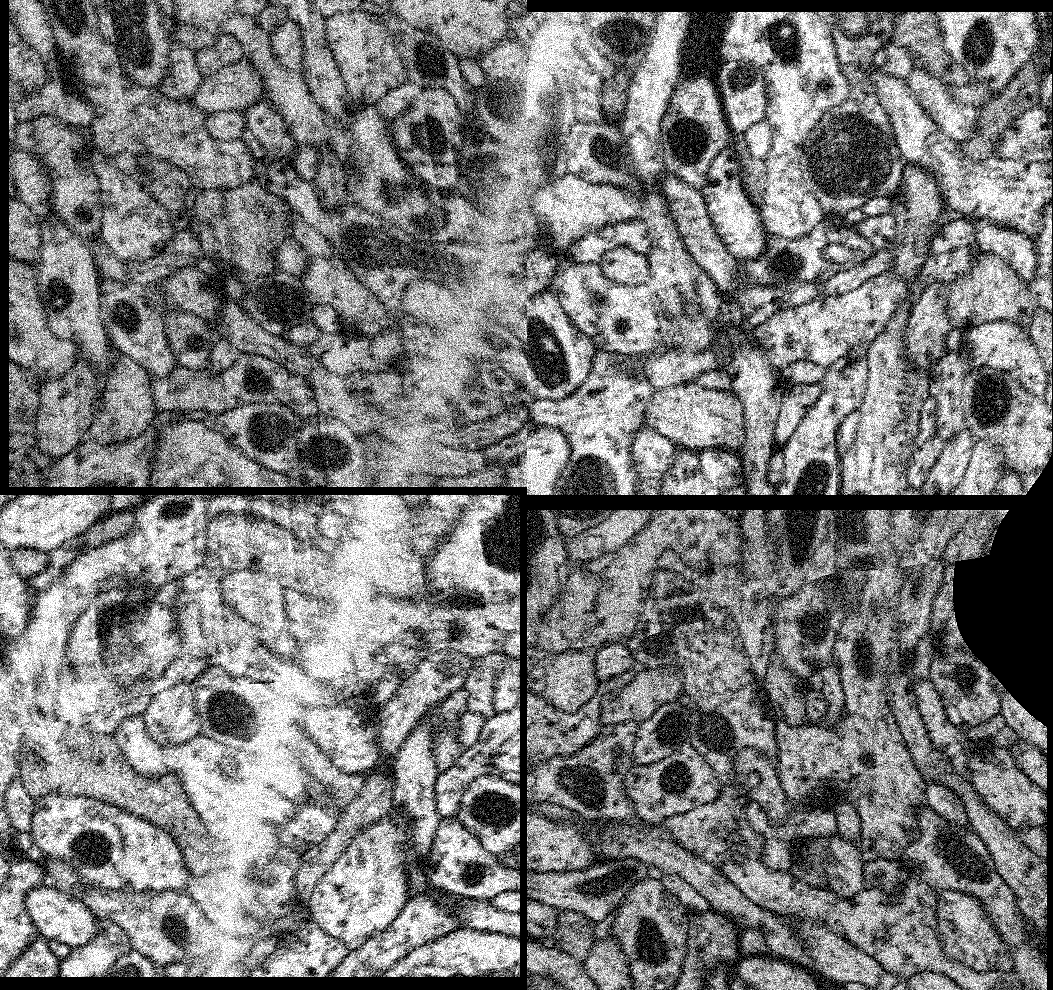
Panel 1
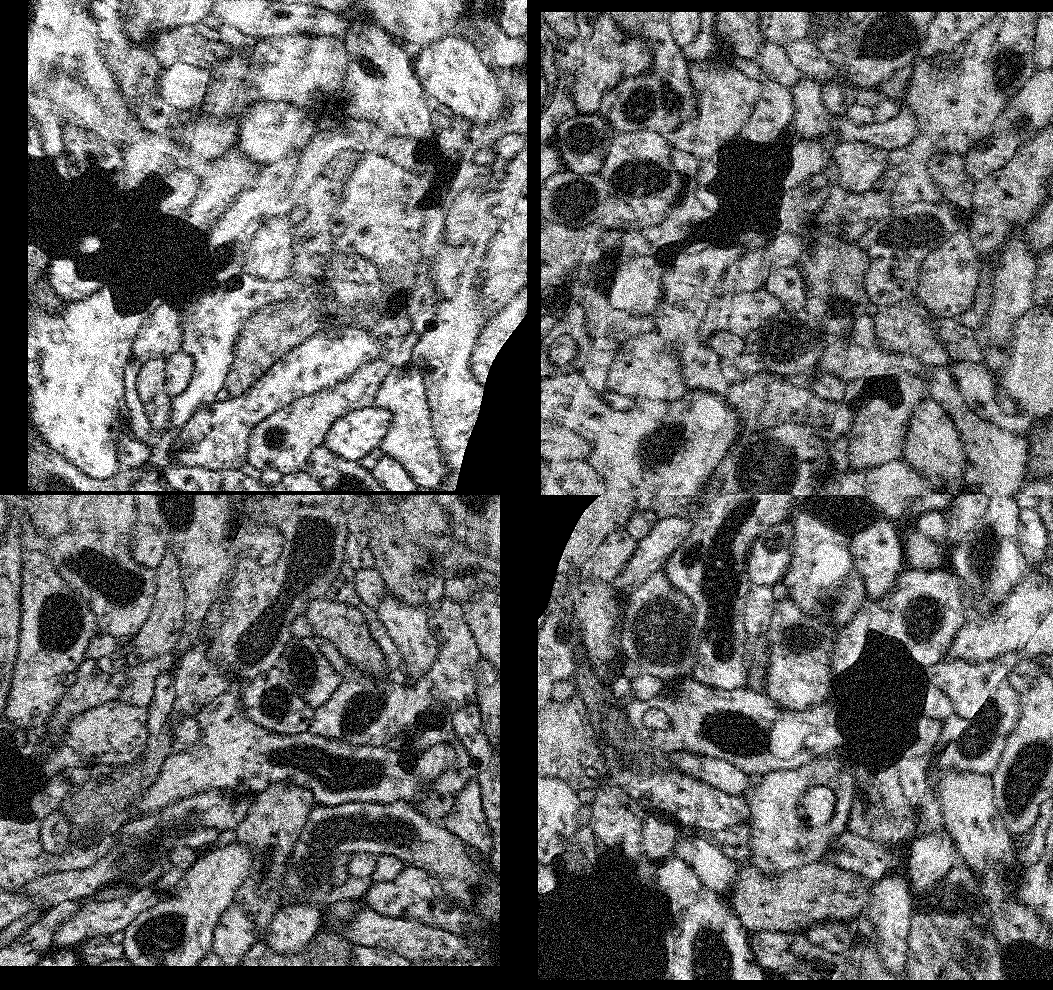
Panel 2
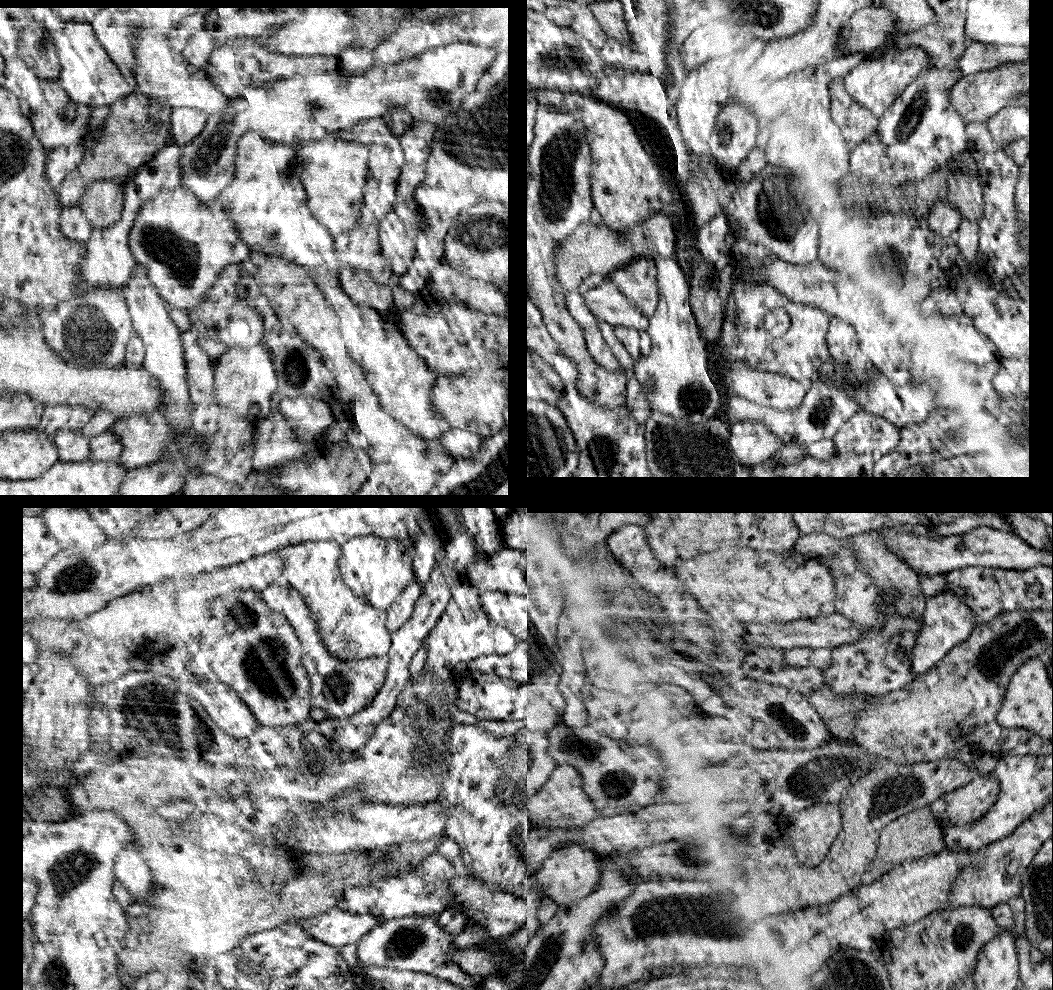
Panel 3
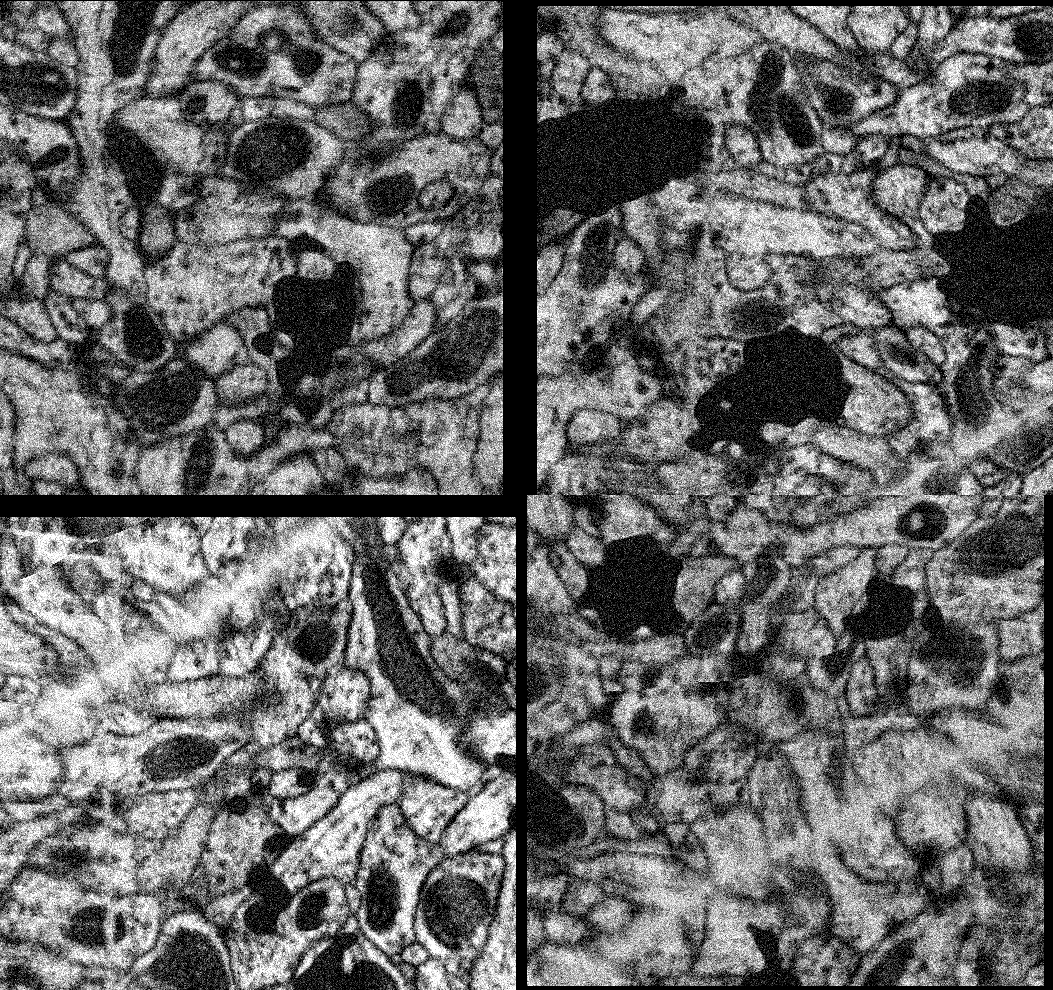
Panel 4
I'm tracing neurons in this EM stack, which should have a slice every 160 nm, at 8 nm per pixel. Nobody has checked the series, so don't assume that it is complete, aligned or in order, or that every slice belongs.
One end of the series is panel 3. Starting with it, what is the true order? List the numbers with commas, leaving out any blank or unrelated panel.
3, 4, 2, 1

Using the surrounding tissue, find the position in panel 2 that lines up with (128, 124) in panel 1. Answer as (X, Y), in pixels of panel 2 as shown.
(938, 185)

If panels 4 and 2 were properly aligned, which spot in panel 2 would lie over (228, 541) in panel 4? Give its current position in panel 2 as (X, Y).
(456, 672)

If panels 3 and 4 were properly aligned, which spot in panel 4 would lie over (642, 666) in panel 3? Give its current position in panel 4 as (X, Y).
(37, 617)

